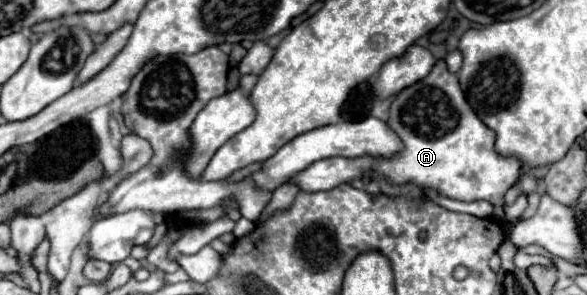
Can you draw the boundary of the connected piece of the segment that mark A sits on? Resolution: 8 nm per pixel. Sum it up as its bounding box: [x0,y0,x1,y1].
[287,61,521,207]

